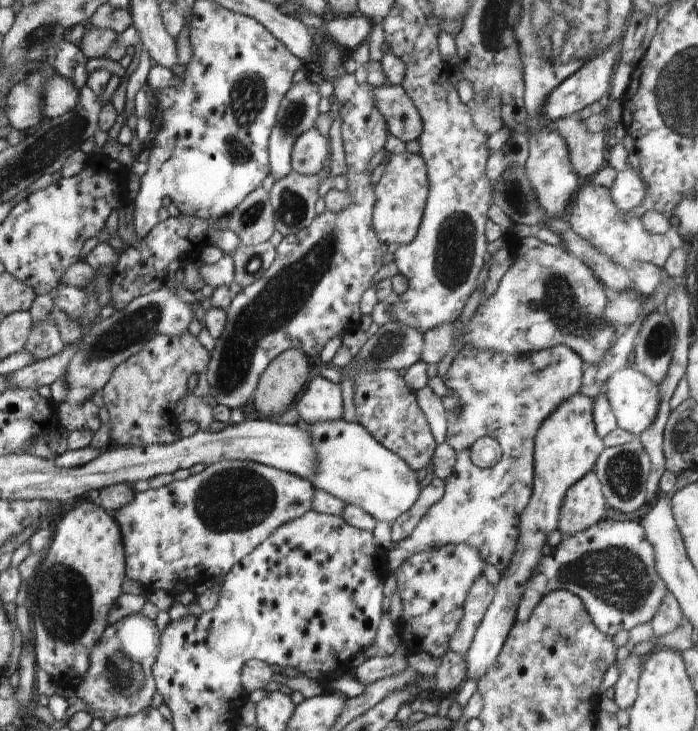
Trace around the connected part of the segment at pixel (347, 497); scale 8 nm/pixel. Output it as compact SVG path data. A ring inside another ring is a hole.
M343 418L316 424L300 424L310 432L314 450L318 454L318 466L314 476L310 478L310 484L315 490L324 490L343 500L346 505L360 506L377 521L389 524L414 506L422 491L416 478L417 472L401 456L396 456L374 440L361 424L346 422Z

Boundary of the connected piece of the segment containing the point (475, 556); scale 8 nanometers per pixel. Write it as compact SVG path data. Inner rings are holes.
M448 544L410 556L395 571L397 591L401 596L403 615L398 623L398 635L405 643L408 654L425 652L441 659L448 649L449 640L462 618L463 604L476 578L484 572L480 552L468 544Z

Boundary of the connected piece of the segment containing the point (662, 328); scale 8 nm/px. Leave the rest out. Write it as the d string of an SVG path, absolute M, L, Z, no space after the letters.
M657 310L652 312L642 320L640 331L634 338L635 369L646 374L654 384L660 384L668 374L674 346L676 346L676 334L672 318L666 312Z

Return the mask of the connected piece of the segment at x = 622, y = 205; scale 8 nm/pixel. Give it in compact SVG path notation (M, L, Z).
M628 166L622 172L617 172L609 191L616 208L620 212L628 213L642 204L646 196L646 184L638 176L638 171Z

